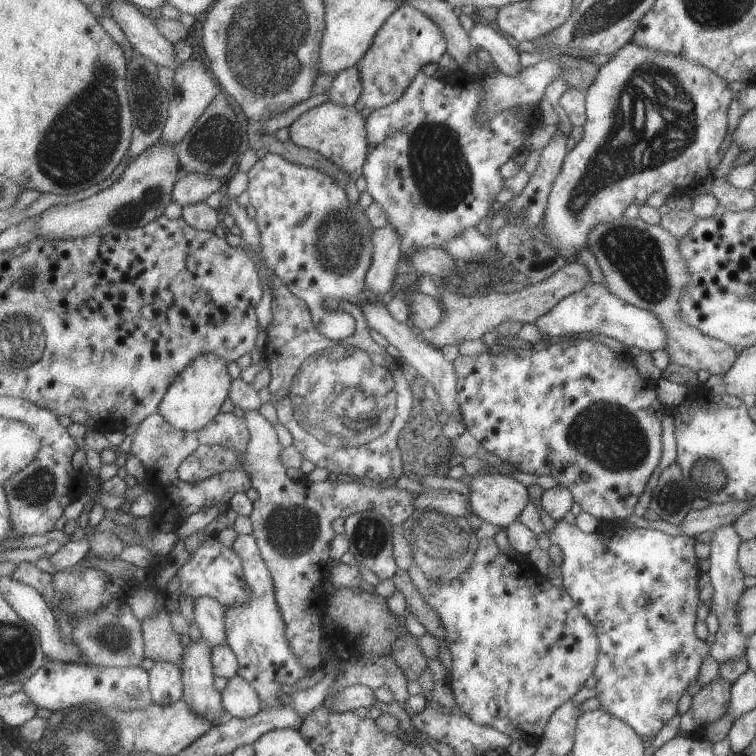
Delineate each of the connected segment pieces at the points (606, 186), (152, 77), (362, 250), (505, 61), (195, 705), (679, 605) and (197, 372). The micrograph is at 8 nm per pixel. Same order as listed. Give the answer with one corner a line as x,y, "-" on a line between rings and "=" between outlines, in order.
628,41
619,49
611,54
611,58
598,66
597,76
593,83
584,90
584,108
585,123
583,124
583,137
575,146
566,152
565,159
559,168
559,172
553,180
551,190
549,192
546,210
543,214
541,222
541,232
545,234
545,244
555,252
555,256
561,256
567,262
573,261
579,250
587,247
587,234
591,228
595,228
597,224
605,224
611,220
617,219
624,214
624,211
631,205
643,205
648,194
658,192
667,195
685,195
689,194
696,186
702,186
710,183
714,176
717,176
721,170
719,156
719,146
725,138
727,132
727,109
732,101
732,91
727,88
727,84
713,72
707,68
699,66
689,60
683,60
679,56
671,56
666,54
657,54
657,52
649,52
647,48
637,48
637,44
=
136,51
132,59
128,61
127,91
133,112
133,122
135,122
133,144
126,158
131,160
160,142
161,134
170,116
170,97
168,89
161,84
159,79
159,66
=
268,153
259,158
247,174
250,180
250,203
257,211
256,220
261,230
263,256
269,264
268,268
311,310
325,306
329,299
344,301
349,296
359,298
367,286
366,277
376,251
373,243
375,228
366,210
358,203
351,206
345,188
341,188
341,184
327,172
288,162
279,154
=
474,24
468,38
475,48
488,52
492,58
492,63
497,66
498,73
515,78
521,71
520,54
516,48
513,48
513,43
500,32
494,32
491,26
=
201,638
185,647
184,700
197,716
205,716
218,725
230,715
225,709
224,694
215,688
212,648
=
562,519
555,521
553,530
546,532
547,538
551,545
557,545
563,553
563,561
560,565
561,578
563,579
562,588
567,592
567,595
577,604
577,609
584,618
593,626
595,636
598,641
598,654
595,660
595,668
593,668
592,675
595,676
595,698
602,710
605,710
609,715
615,716
621,722
625,722
627,726
639,738
644,741
651,741
653,737
659,732
661,727
667,723
672,717
679,714
677,710
677,702
685,692
689,682
697,681
697,675
703,659
709,653
709,645
705,640
699,640
694,633
694,626
696,622
696,609
699,604
699,592
697,588
697,581
699,574
699,560
695,556
693,550
694,540
691,537
669,536
657,530
650,528
623,528
623,526
613,526
607,529
598,529
593,533
583,533
574,523
567,524
=
206,353
184,369
176,377
175,383
168,389
161,402
159,413
176,428
188,432
201,431
208,427
221,414
223,402
230,398
232,388
229,366
225,358

